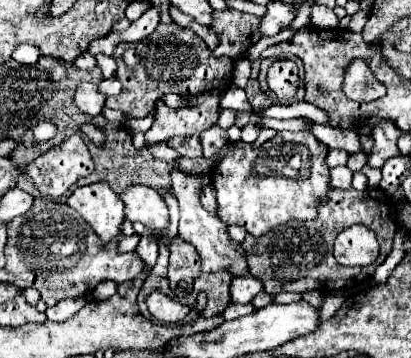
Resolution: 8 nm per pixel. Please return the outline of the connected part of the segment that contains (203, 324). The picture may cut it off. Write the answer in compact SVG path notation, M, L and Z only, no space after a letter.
M200 315L198 319L196 319L196 325L198 325L198 333L204 333L204 331L212 331L212 329L216 329L218 325L222 325L222 321L224 321L224 317L222 315L214 315L214 317L204 317L204 315Z

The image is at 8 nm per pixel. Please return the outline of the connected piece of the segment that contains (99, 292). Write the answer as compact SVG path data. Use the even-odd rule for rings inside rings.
M102 281L102 283L94 289L92 297L94 297L94 299L108 299L108 297L112 297L114 293L116 293L116 283L114 283L114 281Z

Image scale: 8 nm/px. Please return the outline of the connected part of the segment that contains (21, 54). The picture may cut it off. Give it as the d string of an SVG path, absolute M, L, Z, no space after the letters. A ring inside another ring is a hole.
M18 45L12 55L12 59L20 65L34 65L38 61L38 57L40 57L40 53L38 53L38 49L34 49L34 45Z

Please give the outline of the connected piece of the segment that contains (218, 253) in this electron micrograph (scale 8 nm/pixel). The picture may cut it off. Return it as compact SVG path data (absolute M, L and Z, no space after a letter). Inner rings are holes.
M182 171L172 173L172 191L180 203L180 237L196 247L198 255L202 257L204 271L216 273L226 269L232 277L246 277L248 275L246 251L228 237L226 225L222 225L214 213L208 213L200 205L200 195L206 185L210 185L210 173L196 175L196 177L186 177Z

